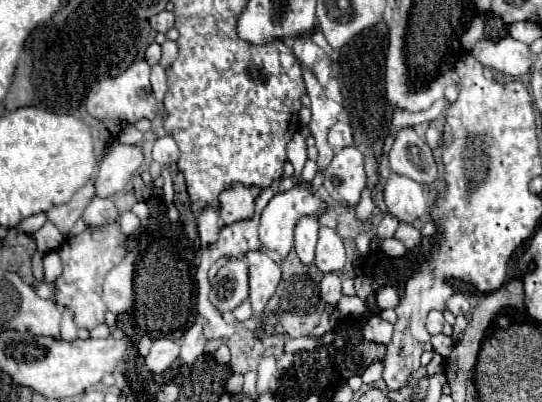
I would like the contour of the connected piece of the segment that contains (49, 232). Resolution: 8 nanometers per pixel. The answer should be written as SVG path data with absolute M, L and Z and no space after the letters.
M46 221L44 227L34 233L34 239L36 239L36 245L38 245L40 253L58 251L62 247L62 243L64 243L64 237L60 235L60 231L50 221Z

